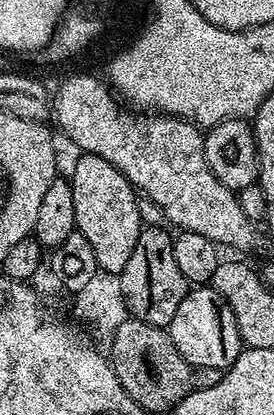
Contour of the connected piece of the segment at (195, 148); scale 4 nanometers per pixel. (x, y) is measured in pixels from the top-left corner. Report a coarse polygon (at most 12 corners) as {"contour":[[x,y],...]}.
{"contour":[[107,80],[54,89],[77,150],[114,163],[177,230],[255,247],[201,126],[133,111]]}

